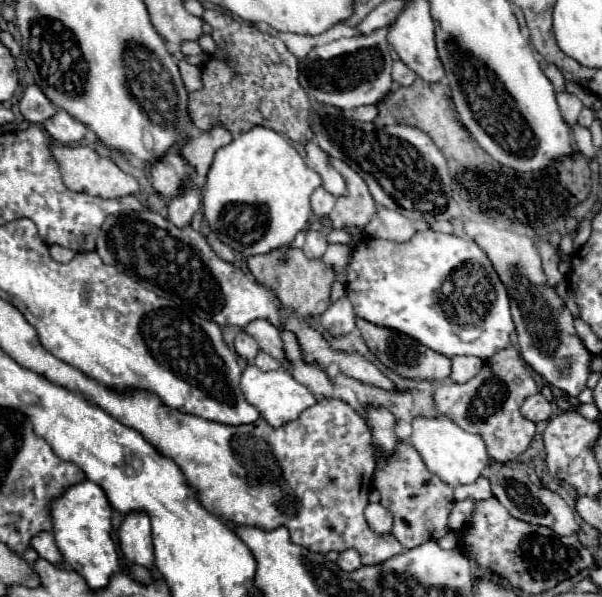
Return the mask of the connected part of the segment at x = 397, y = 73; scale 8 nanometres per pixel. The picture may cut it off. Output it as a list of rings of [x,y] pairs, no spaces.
[[[397,60],[395,64],[393,64],[393,80],[397,82],[397,84],[401,84],[401,86],[411,86],[413,82],[415,82],[415,78],[417,78],[417,74],[411,70],[411,68],[407,68],[401,60]]]

